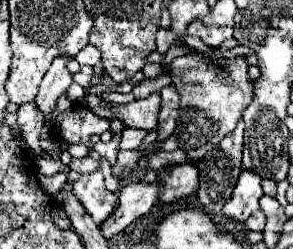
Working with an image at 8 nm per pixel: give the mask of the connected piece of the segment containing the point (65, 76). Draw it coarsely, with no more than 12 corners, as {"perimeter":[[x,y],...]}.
{"perimeter":[[57,57],[45,73],[35,103],[51,117],[57,97],[71,85],[69,57]]}

